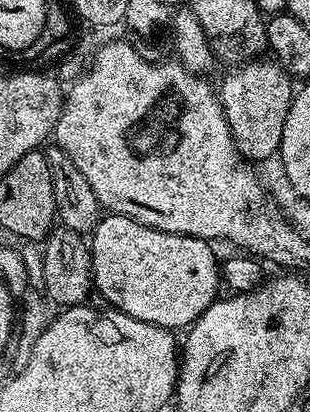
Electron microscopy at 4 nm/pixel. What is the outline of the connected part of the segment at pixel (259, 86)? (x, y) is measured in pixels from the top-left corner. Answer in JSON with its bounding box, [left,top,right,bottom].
[217,59,293,163]

